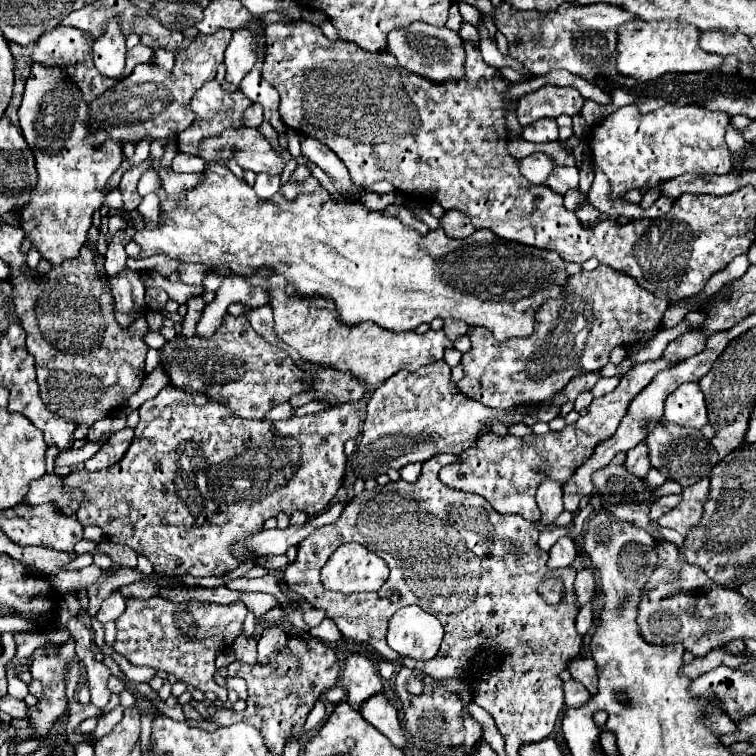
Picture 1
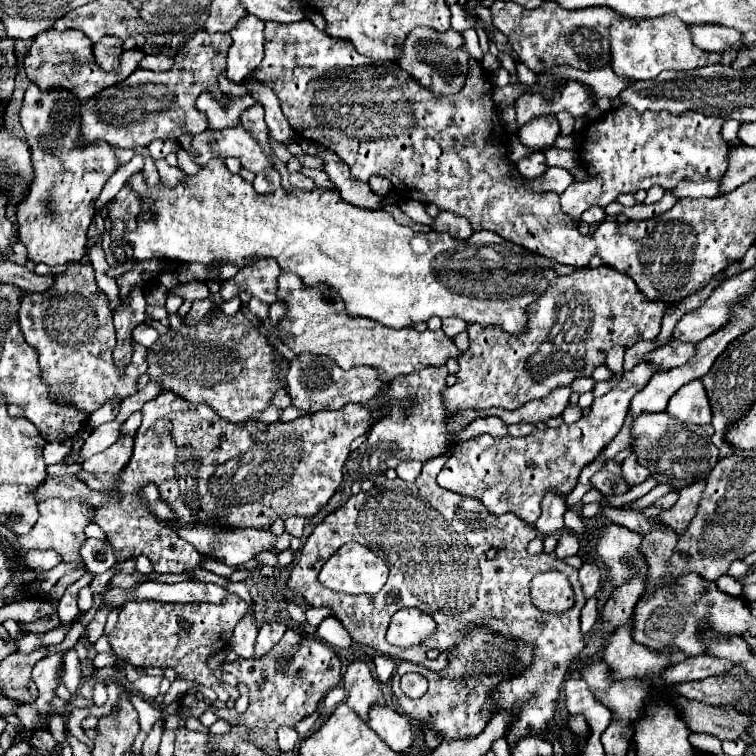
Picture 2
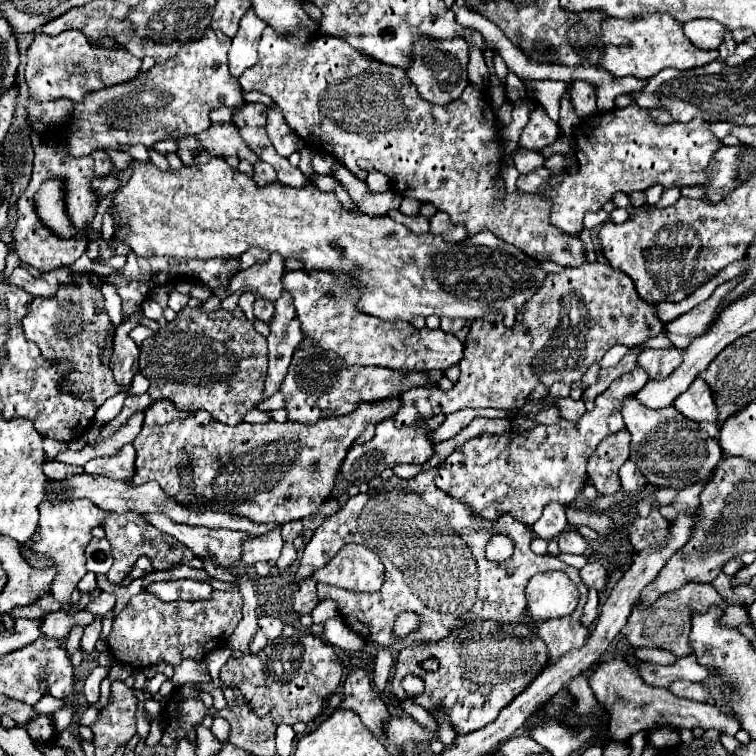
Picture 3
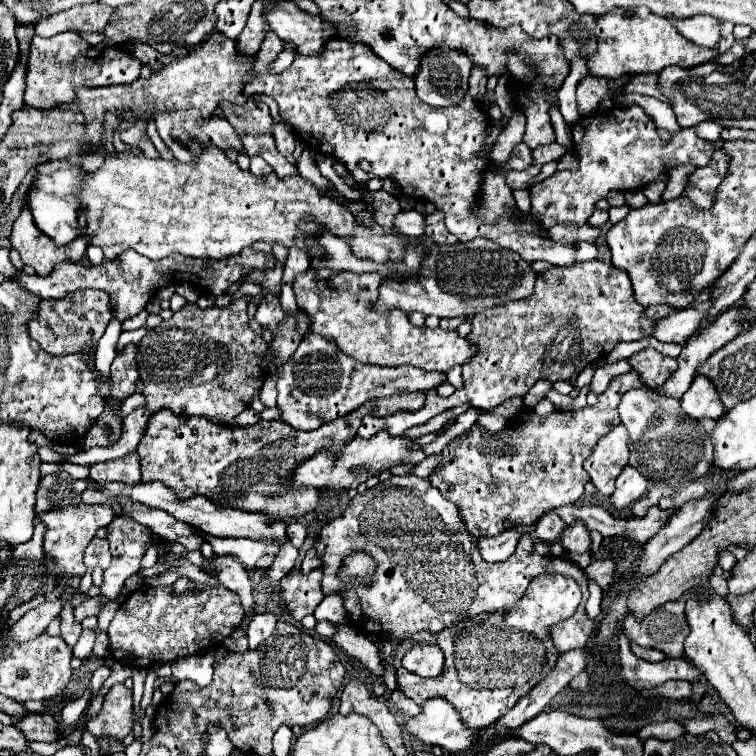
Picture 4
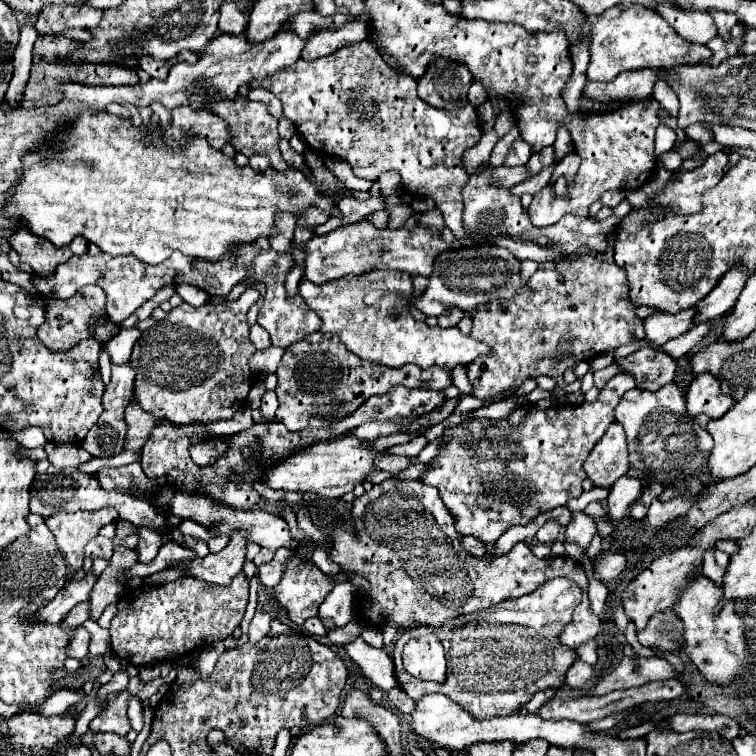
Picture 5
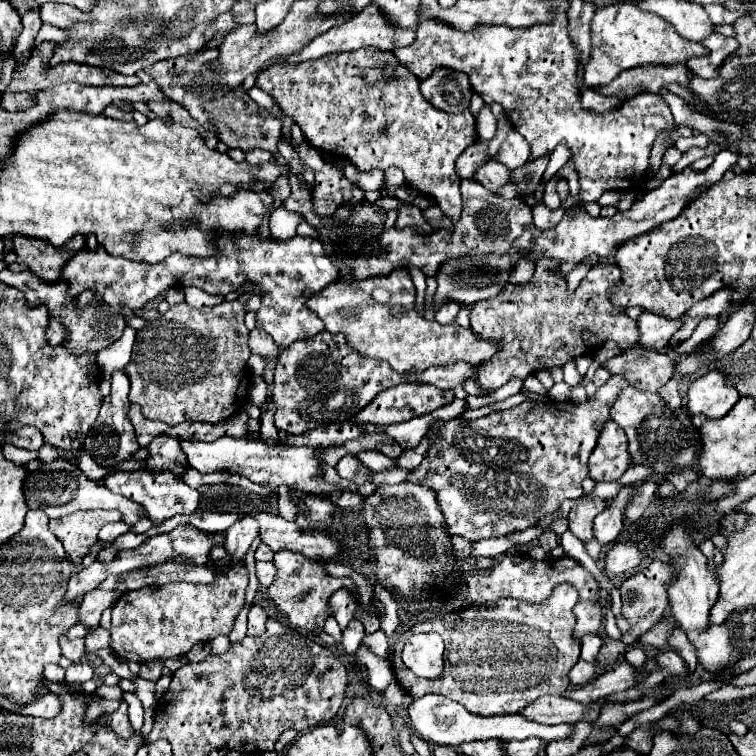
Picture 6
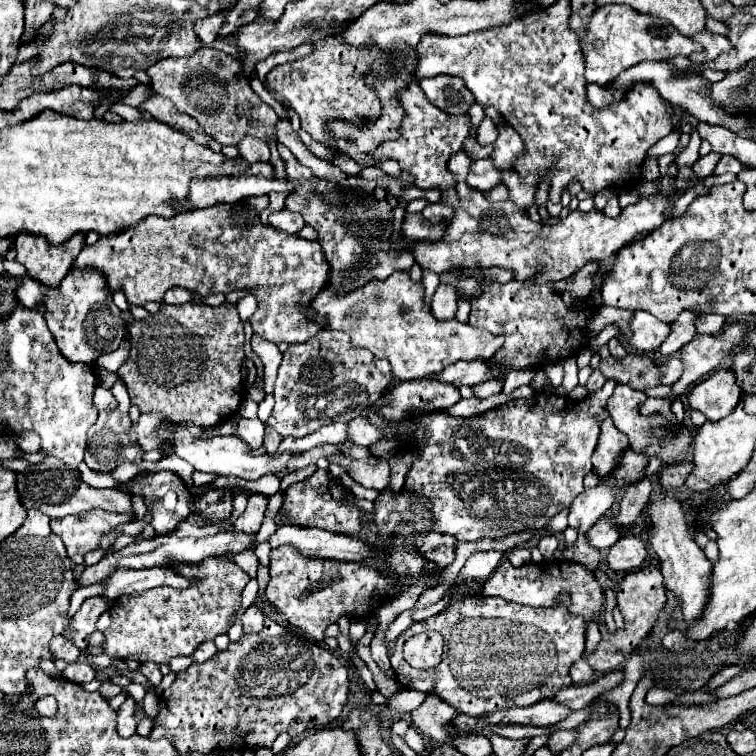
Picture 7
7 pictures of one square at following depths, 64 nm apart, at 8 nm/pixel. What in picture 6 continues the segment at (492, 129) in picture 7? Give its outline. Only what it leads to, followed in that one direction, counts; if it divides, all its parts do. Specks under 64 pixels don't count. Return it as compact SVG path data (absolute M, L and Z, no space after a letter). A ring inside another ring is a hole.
M484 106L480 110L480 116L476 120L476 132L480 140L492 140L496 134L496 118L490 112L490 106Z

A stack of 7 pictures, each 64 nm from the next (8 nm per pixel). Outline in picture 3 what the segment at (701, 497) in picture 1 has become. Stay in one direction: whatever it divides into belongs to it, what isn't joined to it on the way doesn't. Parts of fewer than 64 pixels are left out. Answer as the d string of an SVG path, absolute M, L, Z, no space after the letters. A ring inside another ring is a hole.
M702 482L682 488L678 492L678 496L674 498L674 502L670 502L666 506L660 506L660 514L672 522L674 516L680 514L680 512L694 512L700 506L700 492L702 492L702 488L704 488Z

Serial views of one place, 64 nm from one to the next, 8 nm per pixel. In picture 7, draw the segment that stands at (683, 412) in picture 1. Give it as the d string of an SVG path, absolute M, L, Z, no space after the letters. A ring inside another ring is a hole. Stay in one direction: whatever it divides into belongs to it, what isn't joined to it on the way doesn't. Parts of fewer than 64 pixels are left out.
M716 370L710 378L698 382L688 392L688 404L694 410L700 410L708 420L716 422L732 412L740 402L742 390L736 384L732 370Z

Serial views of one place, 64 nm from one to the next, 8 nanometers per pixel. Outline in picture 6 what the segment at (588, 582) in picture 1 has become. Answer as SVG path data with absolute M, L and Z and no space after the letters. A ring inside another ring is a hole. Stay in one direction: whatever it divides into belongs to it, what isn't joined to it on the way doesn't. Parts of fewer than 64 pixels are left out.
M618 542L606 556L606 570L612 574L628 572L642 562L642 552L636 542Z

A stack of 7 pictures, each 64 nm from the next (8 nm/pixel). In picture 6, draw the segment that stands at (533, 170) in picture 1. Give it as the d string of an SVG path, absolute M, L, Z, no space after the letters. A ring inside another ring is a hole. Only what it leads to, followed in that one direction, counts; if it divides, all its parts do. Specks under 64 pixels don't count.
M510 130L510 134L506 136L506 140L502 142L502 146L500 146L498 154L496 154L496 160L500 164L504 164L506 168L514 170L514 168L524 166L528 156L530 156L528 142L516 130Z

